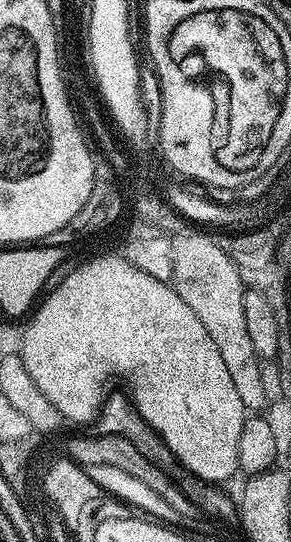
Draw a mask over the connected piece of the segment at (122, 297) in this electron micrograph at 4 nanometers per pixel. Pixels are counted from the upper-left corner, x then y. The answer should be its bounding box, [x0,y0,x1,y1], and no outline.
[24,253,247,484]

